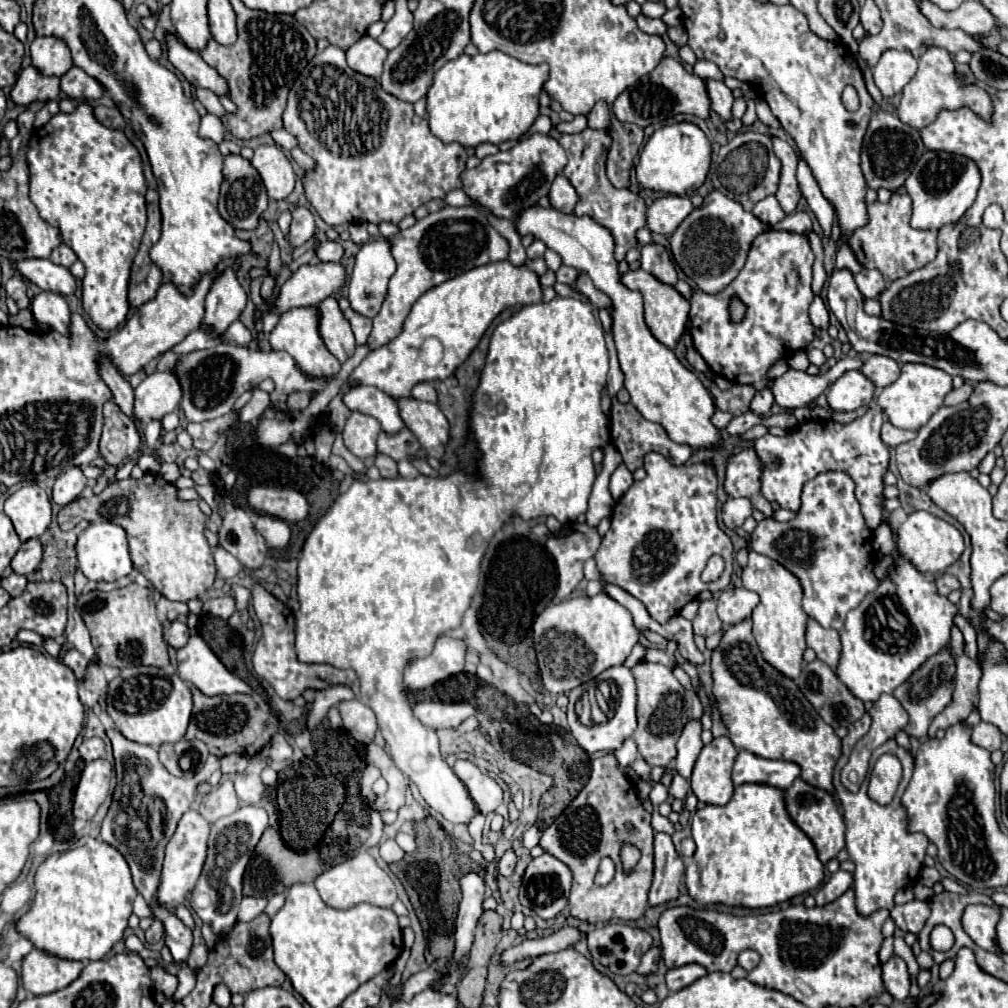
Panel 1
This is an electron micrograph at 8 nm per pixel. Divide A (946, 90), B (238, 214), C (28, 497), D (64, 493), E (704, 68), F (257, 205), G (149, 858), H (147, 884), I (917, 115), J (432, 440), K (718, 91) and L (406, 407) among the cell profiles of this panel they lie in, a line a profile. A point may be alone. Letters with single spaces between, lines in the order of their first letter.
A I
B F
C
D
E
G H
J L
K

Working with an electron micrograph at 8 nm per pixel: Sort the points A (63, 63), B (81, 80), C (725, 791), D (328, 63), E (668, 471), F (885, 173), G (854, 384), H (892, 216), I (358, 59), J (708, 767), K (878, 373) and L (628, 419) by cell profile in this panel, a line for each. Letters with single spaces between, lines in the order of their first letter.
A
B
C J
D
E
F
G
H
I
K
L

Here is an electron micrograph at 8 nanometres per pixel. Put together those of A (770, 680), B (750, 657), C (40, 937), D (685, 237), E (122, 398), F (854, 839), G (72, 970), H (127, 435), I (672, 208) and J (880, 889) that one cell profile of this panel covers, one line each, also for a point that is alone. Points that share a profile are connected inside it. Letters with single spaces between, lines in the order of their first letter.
A B
C
D
E
F J
G
H
I

